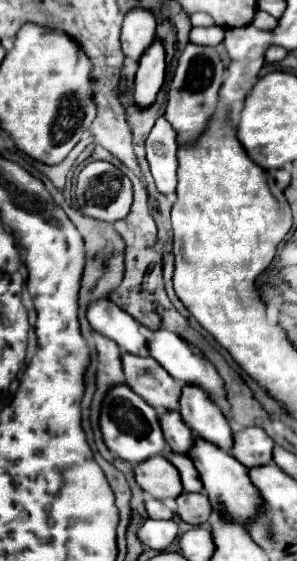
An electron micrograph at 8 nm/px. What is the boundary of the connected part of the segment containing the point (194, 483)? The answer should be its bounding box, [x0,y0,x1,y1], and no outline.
[164,451,202,491]

